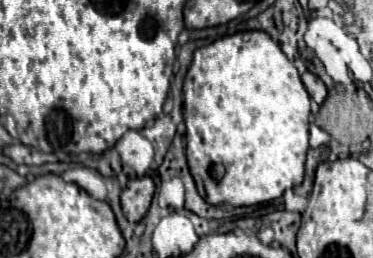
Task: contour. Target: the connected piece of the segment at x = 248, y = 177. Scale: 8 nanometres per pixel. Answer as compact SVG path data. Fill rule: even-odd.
M246 30L198 48L184 78L186 158L198 194L208 204L228 202L232 206L252 206L280 198L286 188L302 184L310 102L296 66L266 32Z

